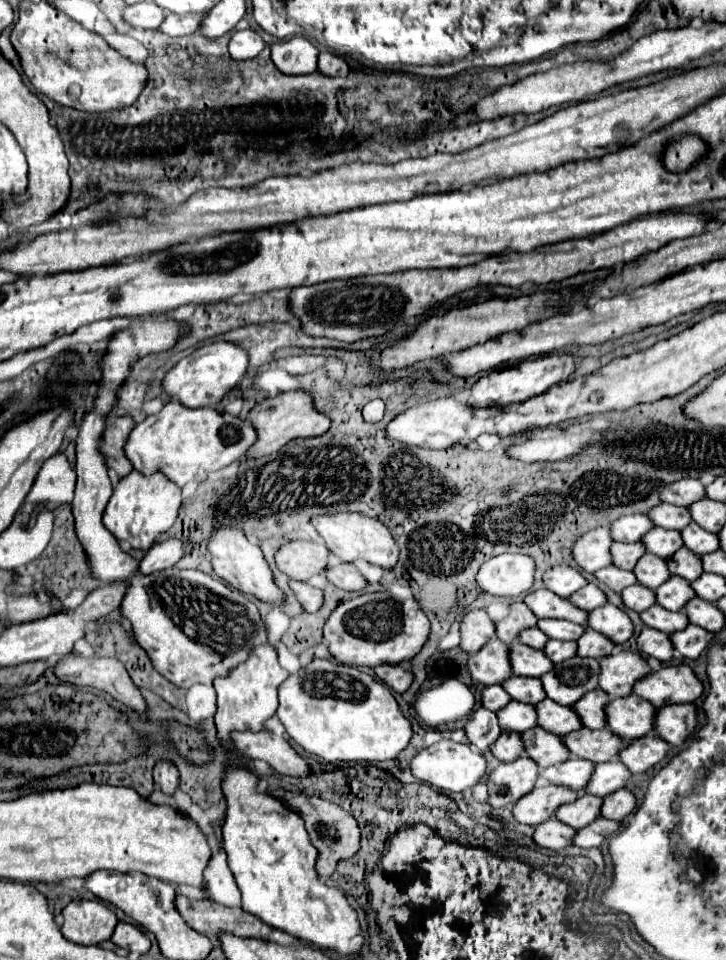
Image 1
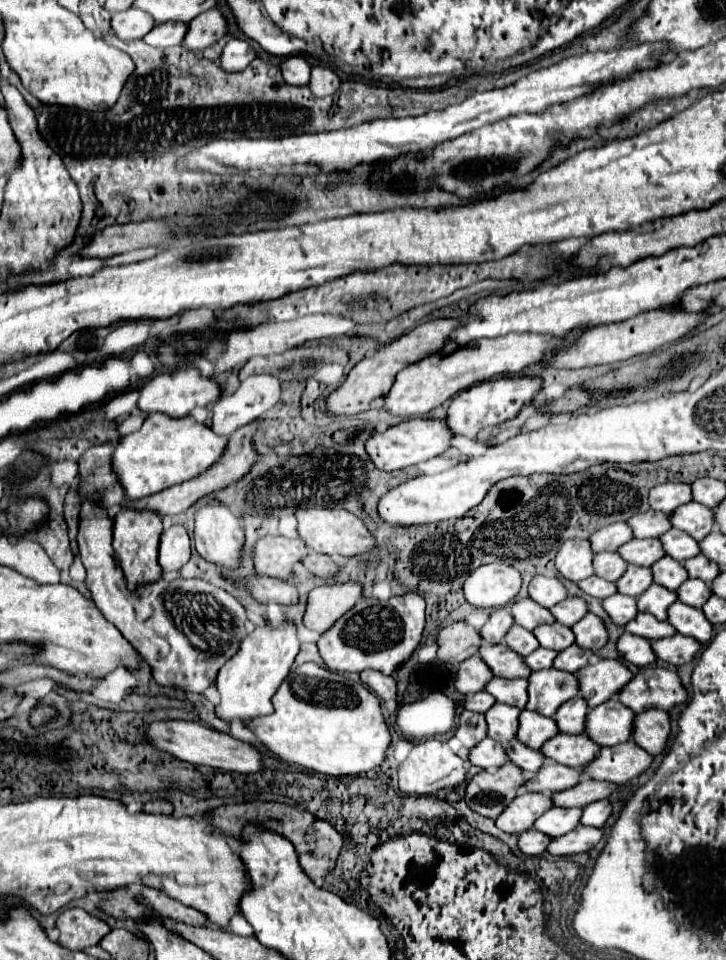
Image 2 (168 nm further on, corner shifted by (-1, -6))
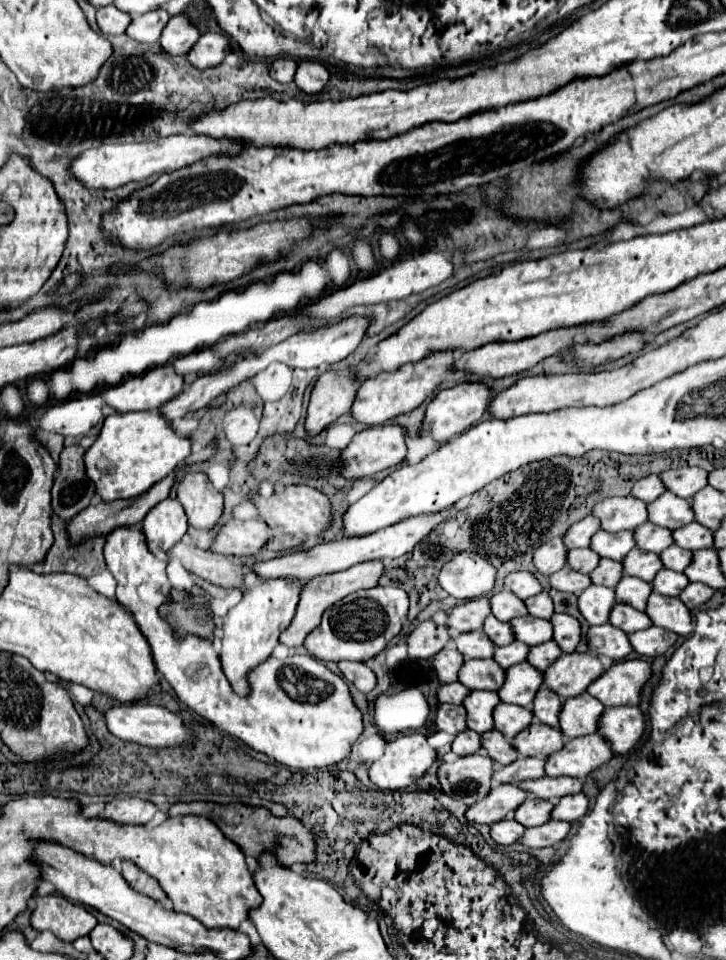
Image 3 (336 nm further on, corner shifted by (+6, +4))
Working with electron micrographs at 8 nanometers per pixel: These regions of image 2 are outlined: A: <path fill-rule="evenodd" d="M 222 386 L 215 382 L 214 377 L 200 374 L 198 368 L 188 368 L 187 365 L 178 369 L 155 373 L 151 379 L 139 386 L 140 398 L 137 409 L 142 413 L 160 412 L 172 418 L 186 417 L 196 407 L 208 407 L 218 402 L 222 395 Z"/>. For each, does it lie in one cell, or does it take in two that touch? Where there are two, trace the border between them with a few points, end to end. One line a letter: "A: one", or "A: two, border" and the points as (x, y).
A: one

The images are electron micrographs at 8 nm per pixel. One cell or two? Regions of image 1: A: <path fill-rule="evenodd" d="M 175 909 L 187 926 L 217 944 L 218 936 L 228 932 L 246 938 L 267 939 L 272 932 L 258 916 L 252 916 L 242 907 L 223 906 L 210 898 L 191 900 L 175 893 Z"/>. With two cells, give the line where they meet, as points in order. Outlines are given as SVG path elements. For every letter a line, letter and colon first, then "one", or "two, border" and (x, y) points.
A: one

